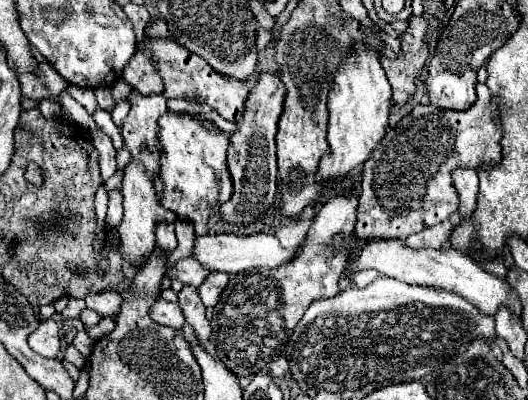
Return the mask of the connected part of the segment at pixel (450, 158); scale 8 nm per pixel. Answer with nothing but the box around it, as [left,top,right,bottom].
[355,83,501,239]

